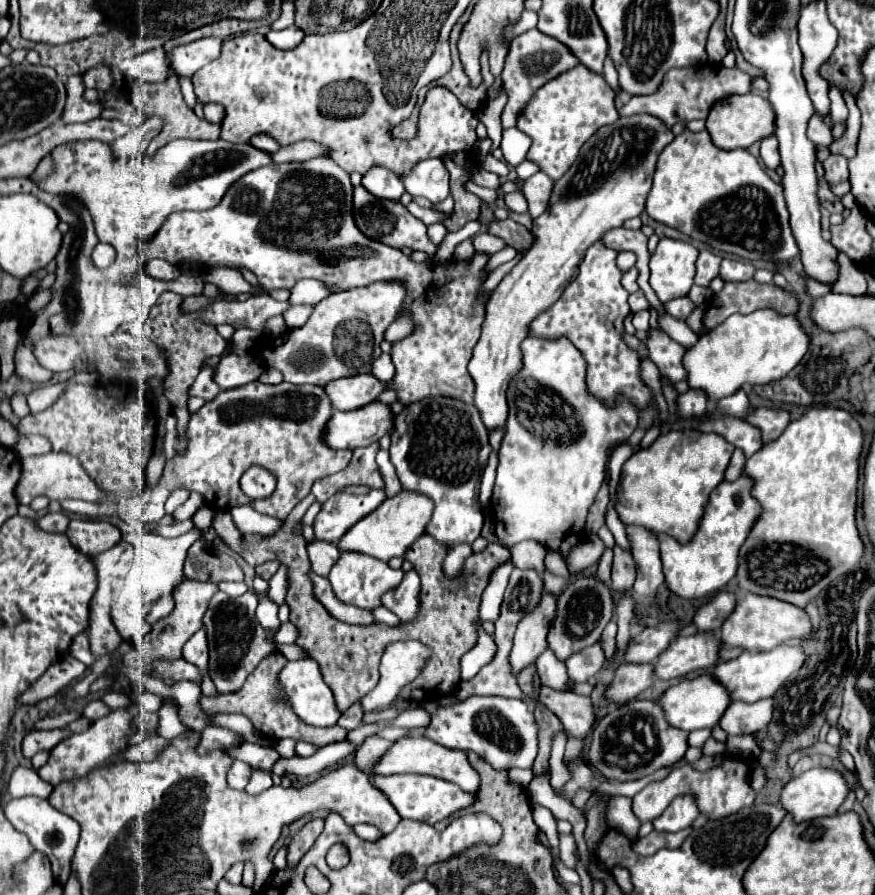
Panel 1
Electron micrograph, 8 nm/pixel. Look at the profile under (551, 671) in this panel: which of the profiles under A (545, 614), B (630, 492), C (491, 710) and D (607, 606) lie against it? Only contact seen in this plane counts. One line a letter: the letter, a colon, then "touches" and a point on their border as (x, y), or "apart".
A: touches (540, 654)
B: apart
C: apart
D: touches (555, 654)

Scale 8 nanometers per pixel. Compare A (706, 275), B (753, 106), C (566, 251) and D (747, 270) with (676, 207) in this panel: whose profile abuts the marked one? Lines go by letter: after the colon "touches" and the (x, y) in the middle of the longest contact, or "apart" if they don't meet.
A: touches (713, 250)
B: touches (718, 146)
C: touches (655, 170)
D: touches (740, 258)

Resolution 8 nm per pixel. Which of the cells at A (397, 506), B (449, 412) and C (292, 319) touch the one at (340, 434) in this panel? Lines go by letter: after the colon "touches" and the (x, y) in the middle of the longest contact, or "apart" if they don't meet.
A: apart
B: touches (395, 426)
C: apart

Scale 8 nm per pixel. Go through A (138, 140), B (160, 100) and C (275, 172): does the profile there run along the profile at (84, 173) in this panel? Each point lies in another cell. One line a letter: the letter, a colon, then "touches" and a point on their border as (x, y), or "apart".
A: touches (123, 159)
B: touches (181, 138)
C: touches (196, 210)

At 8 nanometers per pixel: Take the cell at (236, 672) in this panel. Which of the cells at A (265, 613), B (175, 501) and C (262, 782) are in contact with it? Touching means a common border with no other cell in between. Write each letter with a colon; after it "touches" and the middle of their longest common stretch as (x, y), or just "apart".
A: touches (258, 619)
B: apart
C: apart

